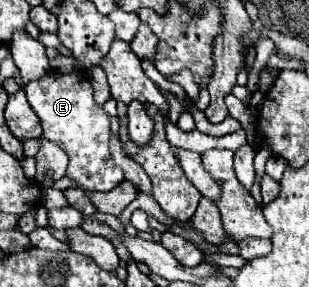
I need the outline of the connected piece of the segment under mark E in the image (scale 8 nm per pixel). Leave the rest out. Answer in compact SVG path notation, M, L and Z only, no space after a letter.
M49 71L25 87L25 95L43 125L43 137L61 145L69 157L67 177L87 191L111 191L123 181L123 171L109 155L111 117L93 99L93 87L87 73L57 73Z

